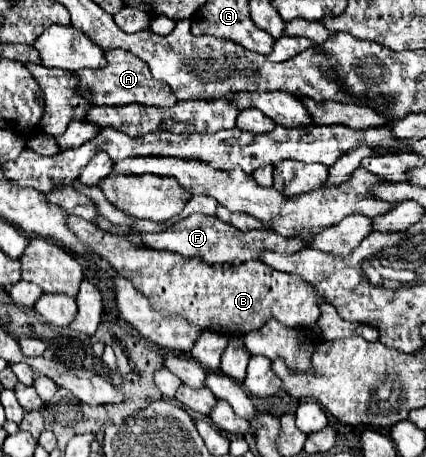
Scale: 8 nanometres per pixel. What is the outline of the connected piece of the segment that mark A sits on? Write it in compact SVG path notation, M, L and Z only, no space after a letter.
M107 49L105 51L107 65L103 69L85 69L79 75L79 93L91 105L155 105L155 107L171 107L177 103L171 87L153 79L147 63L143 63L137 55L131 55L125 49Z

